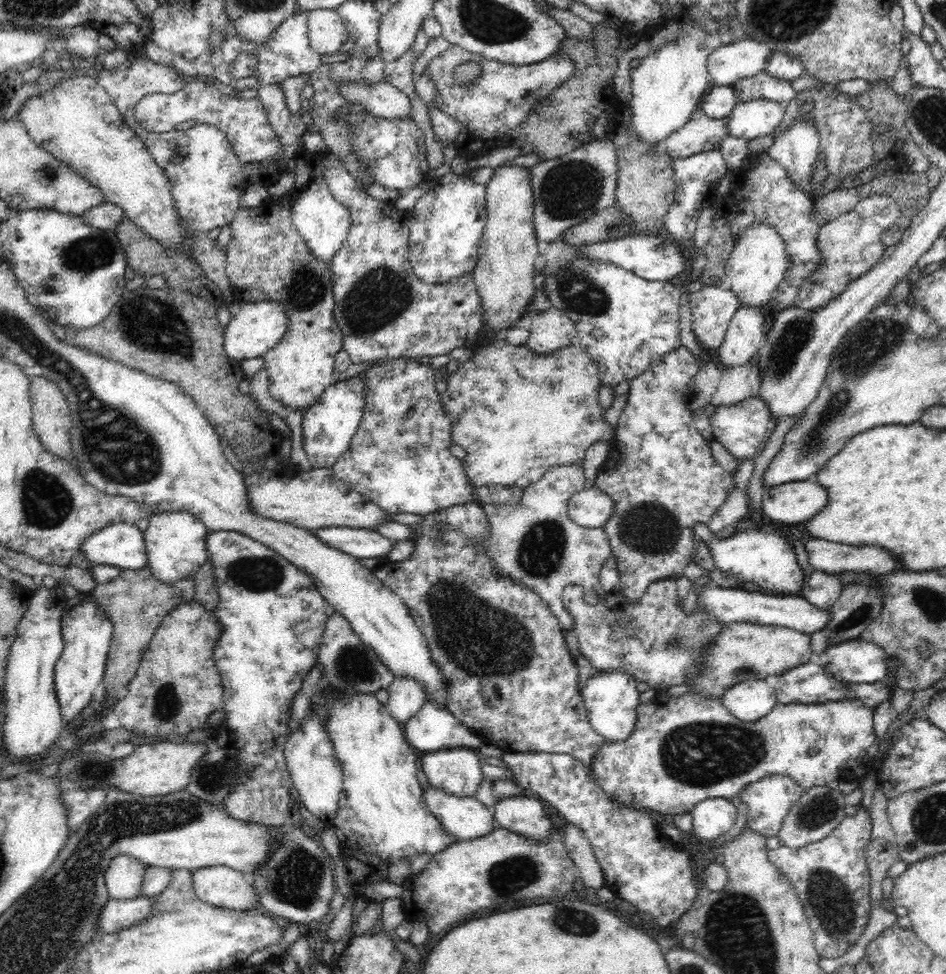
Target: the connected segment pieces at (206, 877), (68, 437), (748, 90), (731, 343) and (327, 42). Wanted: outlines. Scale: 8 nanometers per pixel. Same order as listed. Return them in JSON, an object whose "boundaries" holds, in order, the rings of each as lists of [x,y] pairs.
{"boundaries":[[[[224,866],[200,868],[192,874],[198,900],[228,910],[260,910],[258,892],[250,886],[252,876]]],[[[44,376],[31,380],[32,423],[42,446],[54,456],[72,457],[72,418],[60,387]]],[[[764,71],[744,80],[736,80],[732,87],[738,103],[771,100],[782,105],[789,103],[797,93],[790,82],[770,76]]],[[[740,306],[736,310],[718,348],[718,362],[725,369],[745,366],[757,357],[769,313],[755,306]]],[[[314,10],[307,14],[308,38],[312,50],[321,54],[336,54],[348,40],[349,34],[334,10]]]]}

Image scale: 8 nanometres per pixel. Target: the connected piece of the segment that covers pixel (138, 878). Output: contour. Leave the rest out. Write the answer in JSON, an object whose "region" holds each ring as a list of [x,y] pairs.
{"region":[[[116,856],[107,867],[104,880],[105,893],[113,900],[133,900],[143,897],[145,870],[148,866],[132,856]]]}

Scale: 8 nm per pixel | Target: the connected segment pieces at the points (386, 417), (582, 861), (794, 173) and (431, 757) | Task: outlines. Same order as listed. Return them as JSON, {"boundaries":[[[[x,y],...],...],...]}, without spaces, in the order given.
{"boundaries":[[[[408,357],[386,358],[384,361],[383,364],[373,364],[372,368],[368,368],[368,370],[358,374],[361,378],[367,380],[367,386],[365,387],[367,401],[366,406],[364,406],[364,415],[359,430],[356,432],[356,435],[352,436],[352,440],[350,440],[350,448],[344,451],[344,454],[334,463],[332,468],[333,476],[339,478],[349,490],[356,491],[363,499],[377,504],[382,510],[390,513],[406,512],[406,514],[426,515],[430,514],[430,512],[438,512],[438,510],[444,510],[444,508],[450,508],[450,506],[470,501],[484,506],[484,504],[474,499],[476,490],[470,485],[468,477],[465,476],[461,460],[450,453],[449,448],[454,443],[451,439],[452,419],[444,412],[444,407],[441,403],[441,394],[437,392],[436,388],[436,371],[434,368],[430,365],[419,364],[414,358]]],[[[570,821],[567,822],[563,830],[563,844],[574,865],[579,869],[581,882],[588,888],[597,889],[604,886],[604,873],[602,873],[602,868],[595,858],[590,842],[582,830]]],[[[798,118],[794,126],[777,131],[768,155],[785,168],[794,186],[810,193],[814,163],[819,158],[819,134],[813,124]]],[[[466,747],[440,749],[420,755],[418,765],[424,771],[429,786],[439,788],[452,796],[475,796],[480,781],[484,779],[481,757],[477,750]]]]}

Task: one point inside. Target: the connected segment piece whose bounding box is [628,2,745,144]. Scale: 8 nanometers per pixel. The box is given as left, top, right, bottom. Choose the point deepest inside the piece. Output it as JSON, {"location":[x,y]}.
{"location":[667,86]}

